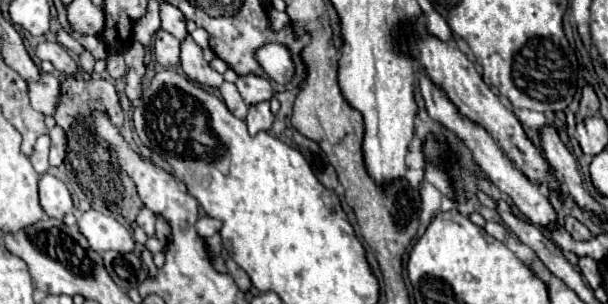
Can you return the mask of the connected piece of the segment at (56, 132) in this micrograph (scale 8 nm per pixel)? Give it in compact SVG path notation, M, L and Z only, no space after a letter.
M54 127L50 129L50 139L52 139L52 147L50 147L50 165L58 167L62 165L64 157L66 157L66 135L62 131L62 127Z

